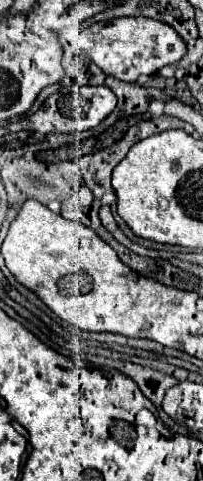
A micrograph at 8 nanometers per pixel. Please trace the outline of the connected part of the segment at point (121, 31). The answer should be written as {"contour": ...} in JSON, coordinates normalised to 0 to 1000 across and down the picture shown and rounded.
{"contour":[[[586,35],[557,44],[458,48],[399,64],[320,60],[291,69],[291,81],[330,106],[429,110],[527,156],[596,168],[675,168],[685,156],[754,156],[793,139],[872,131],[921,110],[921,94],[852,56],[724,35]]]}

